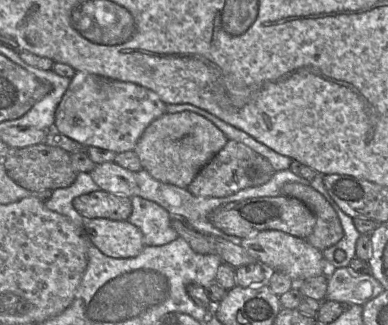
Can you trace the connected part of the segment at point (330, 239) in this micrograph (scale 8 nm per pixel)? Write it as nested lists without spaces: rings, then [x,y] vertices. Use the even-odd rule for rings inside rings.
[[[286,183],[281,189],[283,196],[293,197],[303,202],[315,215],[316,223],[307,242],[319,251],[338,243],[344,236],[340,220],[328,201],[311,186]]]

